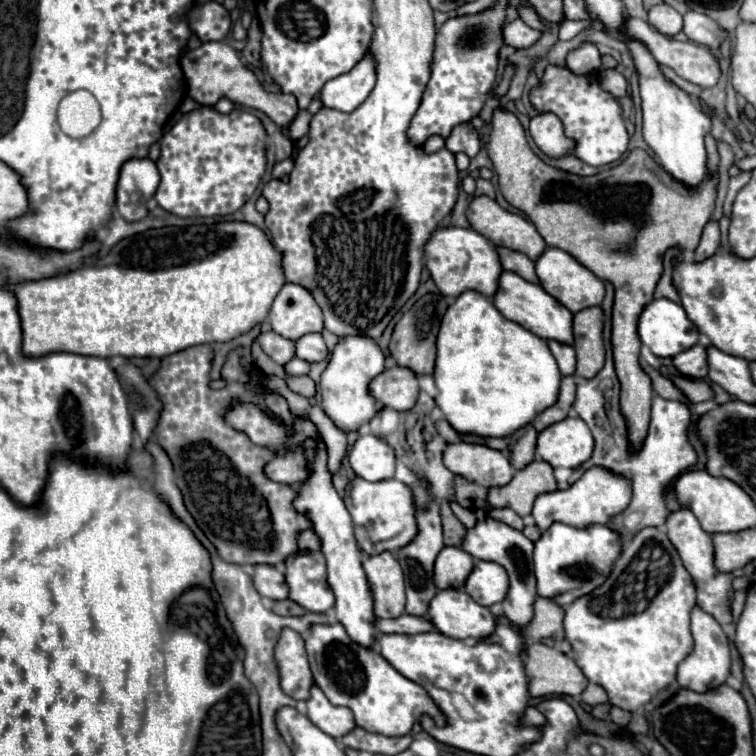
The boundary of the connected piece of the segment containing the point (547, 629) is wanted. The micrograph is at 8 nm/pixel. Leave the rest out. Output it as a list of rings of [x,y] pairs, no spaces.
[[[536,598],[536,602],[534,602],[534,616],[524,628],[512,624],[504,614],[496,616],[496,624],[498,626],[510,626],[512,630],[520,632],[520,636],[524,636],[526,640],[554,638],[556,642],[560,642],[560,640],[564,640],[562,618],[564,618],[564,610],[560,606],[556,606],[552,600]]]

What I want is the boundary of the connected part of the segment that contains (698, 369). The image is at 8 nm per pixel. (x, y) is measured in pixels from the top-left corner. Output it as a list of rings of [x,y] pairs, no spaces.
[[[696,344],[672,358],[674,366],[684,376],[700,376],[704,378],[708,374],[708,362],[706,362],[706,348]]]

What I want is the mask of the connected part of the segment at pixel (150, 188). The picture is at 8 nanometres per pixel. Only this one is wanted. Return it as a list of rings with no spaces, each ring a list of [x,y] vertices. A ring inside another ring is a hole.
[[[130,158],[122,164],[116,184],[116,208],[128,222],[146,216],[146,202],[160,182],[156,162],[150,158]]]

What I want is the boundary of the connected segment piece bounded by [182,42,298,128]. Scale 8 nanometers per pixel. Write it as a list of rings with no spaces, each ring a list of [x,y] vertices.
[[[206,42],[196,50],[190,50],[184,58],[182,58],[182,70],[184,76],[188,80],[188,94],[200,102],[200,104],[208,104],[214,106],[220,98],[228,98],[234,104],[240,106],[248,106],[248,108],[256,108],[262,110],[264,114],[268,114],[280,128],[288,122],[292,122],[294,114],[298,112],[298,104],[294,102],[292,94],[268,94],[260,82],[256,80],[254,72],[248,70],[242,62],[240,56],[236,54],[236,50],[224,42]]]

